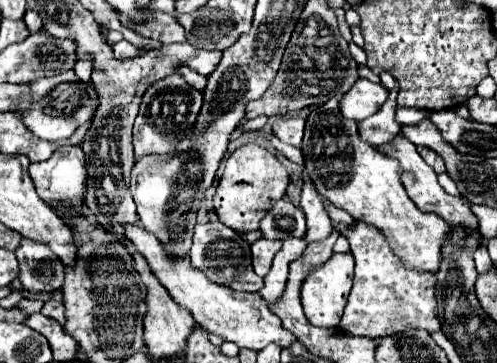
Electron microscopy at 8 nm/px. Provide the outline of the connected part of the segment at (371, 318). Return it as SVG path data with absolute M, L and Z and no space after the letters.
M362 221L354 225L338 225L340 233L350 241L350 253L356 261L354 287L344 309L340 329L352 337L382 337L398 333L402 327L412 325L426 331L438 331L440 323L436 317L436 297L432 273L414 273L400 263L400 257L390 247L388 237Z

